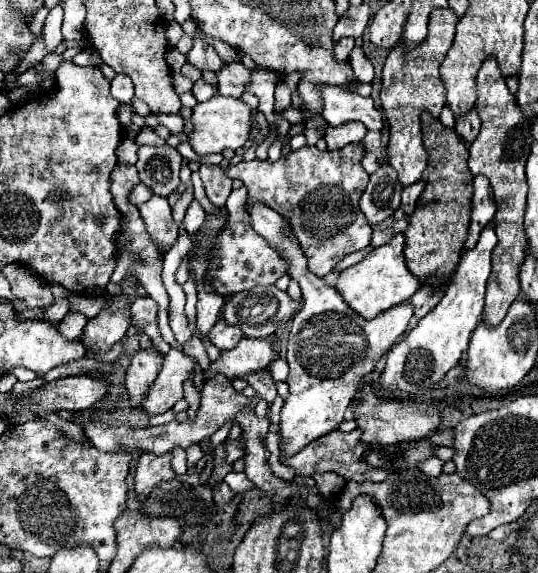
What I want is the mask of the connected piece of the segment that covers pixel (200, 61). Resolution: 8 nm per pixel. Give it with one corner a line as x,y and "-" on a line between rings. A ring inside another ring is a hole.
202,30
196,32
192,50
186,54
186,58
188,58
190,64
194,64
200,70
212,70
212,72
216,72
216,68
220,68
220,64
222,64
222,60
216,54
216,50
204,40
204,32

